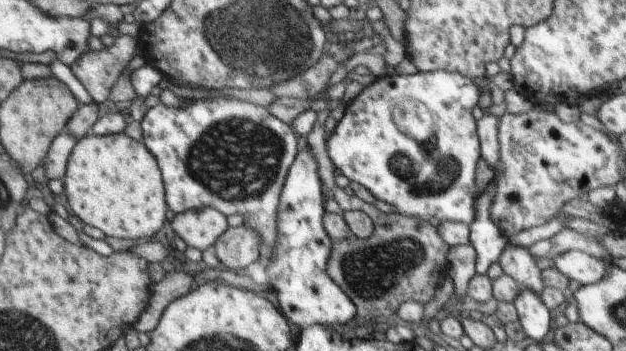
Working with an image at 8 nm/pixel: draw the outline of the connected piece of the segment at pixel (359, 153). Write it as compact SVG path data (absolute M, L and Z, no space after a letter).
M442 69L378 77L347 103L341 120L327 135L327 155L337 171L362 185L374 198L395 207L397 214L470 226L477 217L475 171L482 157L473 107L481 95L483 91L473 79Z

